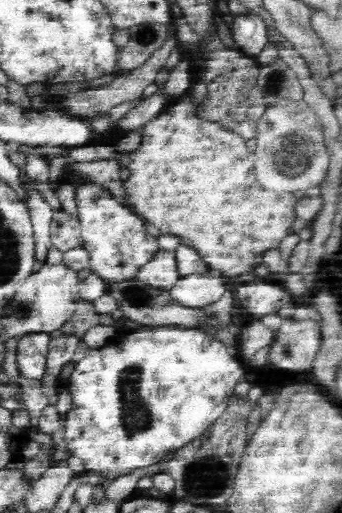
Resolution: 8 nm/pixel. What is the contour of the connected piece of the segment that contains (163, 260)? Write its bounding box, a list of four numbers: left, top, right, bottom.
[135,249,179,291]

